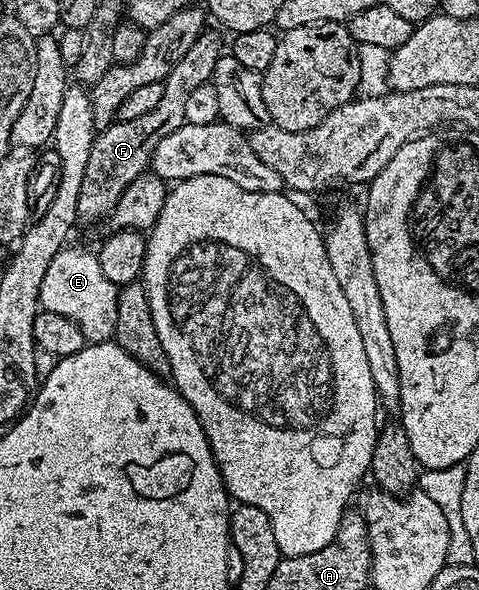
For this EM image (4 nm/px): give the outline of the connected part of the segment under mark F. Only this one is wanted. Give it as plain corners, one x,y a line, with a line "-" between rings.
203,32
192,48
189,48
177,61
176,66
168,72
166,80
162,82
164,96
160,96
152,112
147,112
145,116
139,116
136,120
115,120
95,137
92,156
88,156
88,168
84,172
83,182
80,183
79,223
98,222
105,214
107,217
120,200
120,196
124,196
124,188
128,188
128,184
132,184
136,176
150,170
156,144
160,144
164,136
176,132
176,128
187,122
184,111
189,94
195,88
200,88
200,84
213,79
216,60
222,57
223,53
224,46
218,43
217,36

